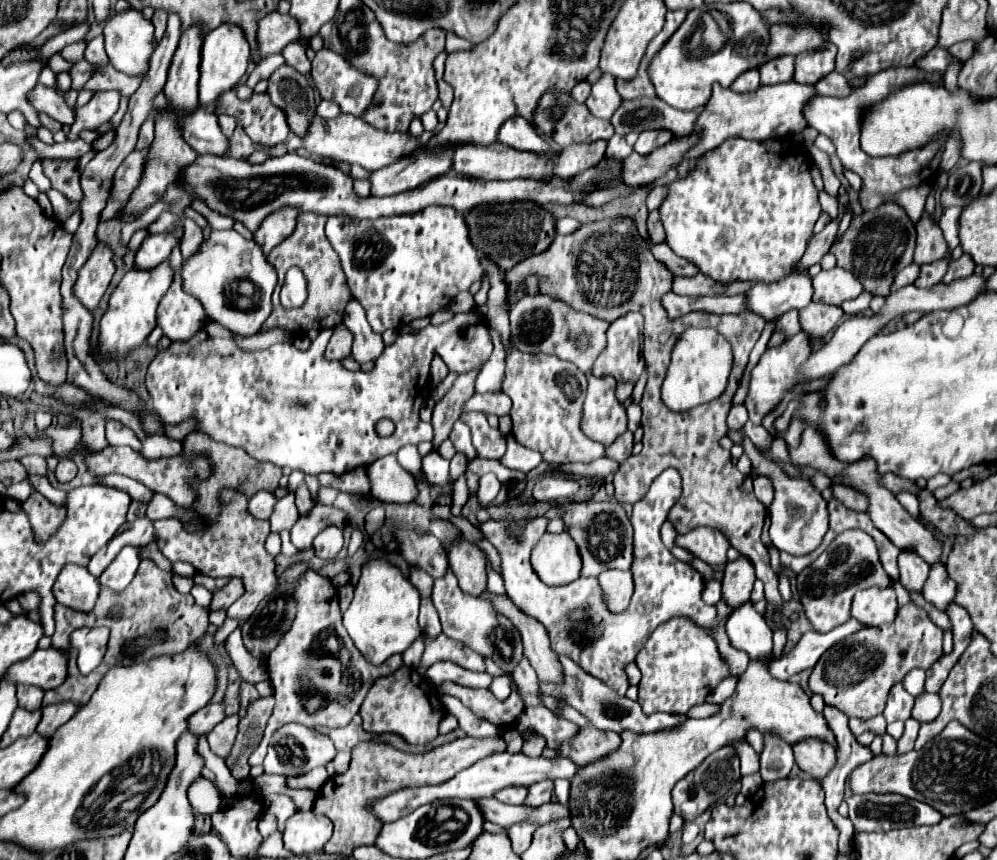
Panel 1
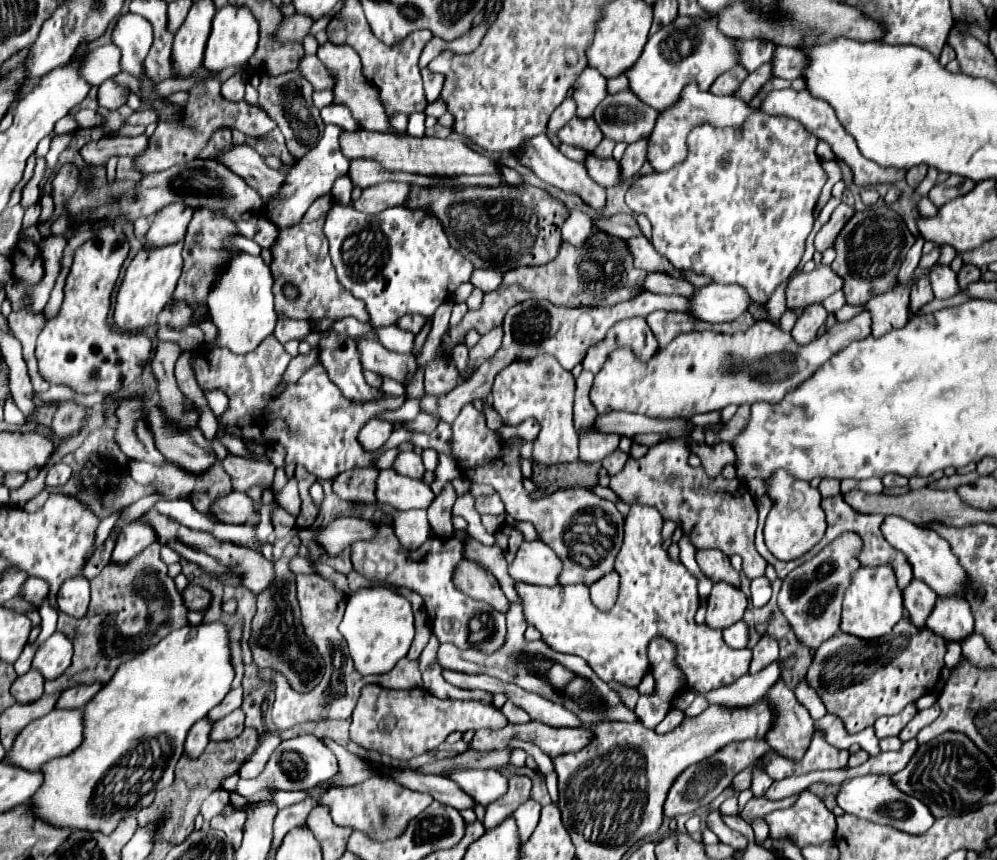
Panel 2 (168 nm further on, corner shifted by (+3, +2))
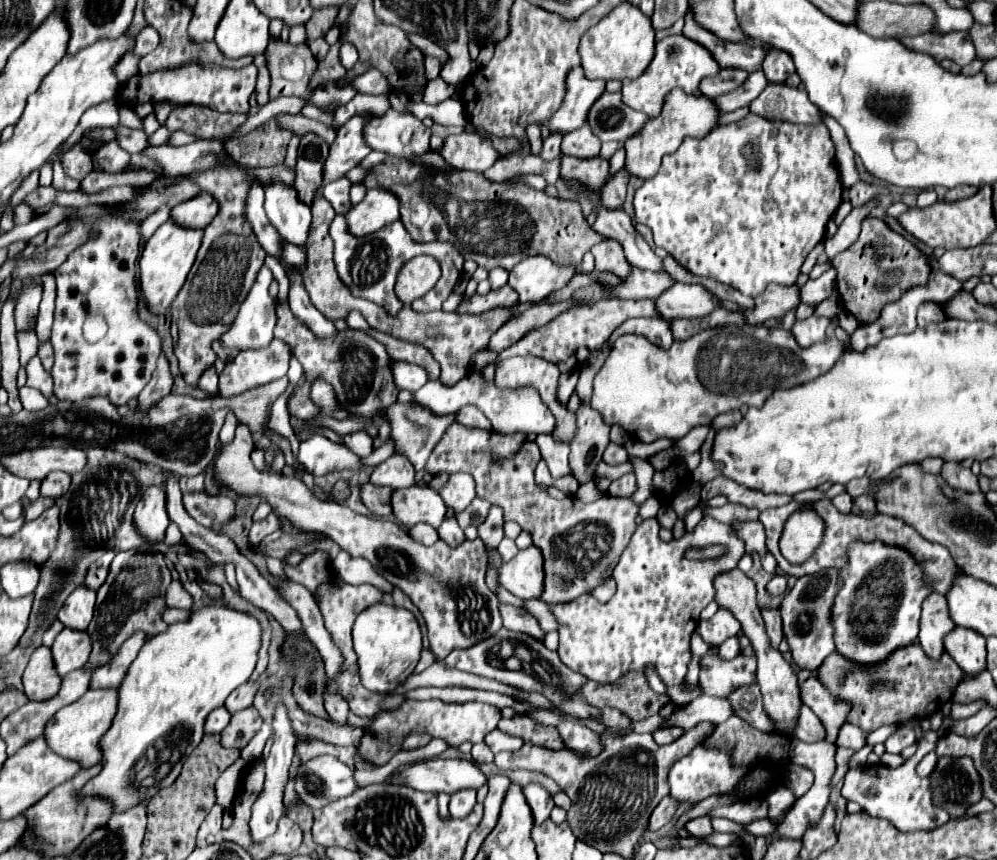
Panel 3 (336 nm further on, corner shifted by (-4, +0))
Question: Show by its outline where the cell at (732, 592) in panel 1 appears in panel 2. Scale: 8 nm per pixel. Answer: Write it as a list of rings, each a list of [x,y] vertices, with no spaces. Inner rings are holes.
[[[716,583],[708,597],[706,623],[716,629],[726,629],[742,619],[746,605],[748,599],[738,587],[730,587],[730,583]]]

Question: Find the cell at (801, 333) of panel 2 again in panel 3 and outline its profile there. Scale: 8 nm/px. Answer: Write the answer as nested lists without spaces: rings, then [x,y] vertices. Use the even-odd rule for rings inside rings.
[[[811,315],[809,319],[795,321],[795,325],[791,327],[791,333],[795,335],[797,343],[807,349],[807,347],[811,347],[817,341],[825,341],[827,327],[829,327],[829,319],[827,317]]]

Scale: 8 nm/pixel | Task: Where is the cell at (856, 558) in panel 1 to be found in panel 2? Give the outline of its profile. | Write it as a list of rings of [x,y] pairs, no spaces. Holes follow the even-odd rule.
[[[846,531],[838,535],[828,547],[824,547],[816,557],[802,563],[782,581],[782,591],[778,595],[778,607],[790,621],[796,637],[808,647],[820,647],[826,639],[830,639],[840,627],[842,613],[842,595],[846,587],[850,587],[850,579],[854,571],[858,571],[858,555],[862,551],[862,537],[854,531]]]

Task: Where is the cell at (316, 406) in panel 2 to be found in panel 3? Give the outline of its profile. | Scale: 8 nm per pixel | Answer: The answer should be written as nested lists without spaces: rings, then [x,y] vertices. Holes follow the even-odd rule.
[[[273,339],[265,349],[241,351],[225,365],[225,371],[219,377],[219,393],[223,397],[233,397],[281,379],[287,375],[291,357],[289,345],[279,339]]]

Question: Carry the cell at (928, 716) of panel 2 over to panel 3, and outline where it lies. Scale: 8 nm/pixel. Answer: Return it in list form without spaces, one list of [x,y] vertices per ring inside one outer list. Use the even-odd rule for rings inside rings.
[[[927,731],[923,735],[923,739],[917,743],[919,749],[917,753],[905,761],[905,765],[901,765],[899,769],[891,769],[885,765],[859,765],[847,771],[845,781],[843,781],[843,789],[841,795],[847,801],[857,801],[863,805],[863,809],[873,815],[873,817],[883,817],[893,821],[893,825],[899,831],[927,831],[927,829],[935,829],[943,823],[947,823],[951,817],[949,813],[945,813],[945,809],[937,809],[937,805],[933,805],[931,793],[929,793],[929,779],[921,779],[915,769],[919,765],[919,761],[935,749],[937,745],[937,731]]]

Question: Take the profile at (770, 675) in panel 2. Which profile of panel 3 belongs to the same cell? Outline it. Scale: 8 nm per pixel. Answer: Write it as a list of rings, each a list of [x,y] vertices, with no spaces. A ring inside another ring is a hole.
[[[701,695],[695,701],[691,701],[689,705],[673,711],[663,727],[681,727],[685,731],[689,731],[693,725],[709,721],[719,725],[721,721],[727,721],[729,717],[733,717],[731,705],[727,703],[727,699],[723,697],[709,697],[709,695]]]

